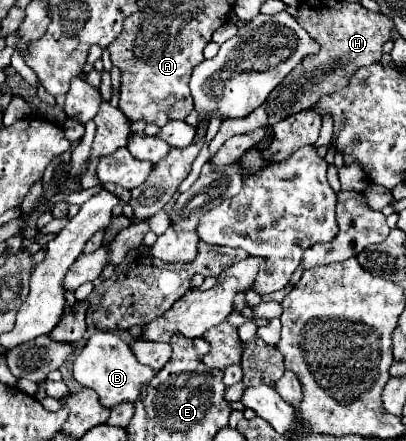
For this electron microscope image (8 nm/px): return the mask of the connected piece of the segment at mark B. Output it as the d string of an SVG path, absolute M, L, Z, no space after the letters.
M96 331L84 345L84 349L76 355L74 361L74 379L90 387L98 393L100 403L104 407L114 407L122 401L136 401L144 397L146 385L154 377L154 369L150 365L142 365L136 361L130 347L112 331Z

